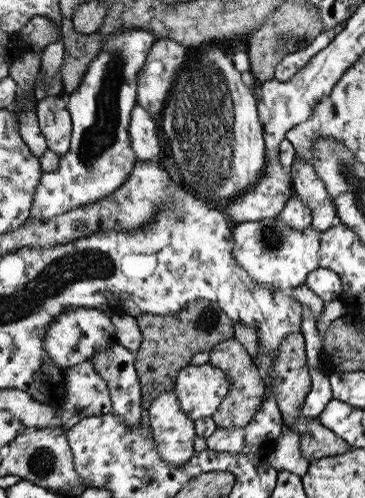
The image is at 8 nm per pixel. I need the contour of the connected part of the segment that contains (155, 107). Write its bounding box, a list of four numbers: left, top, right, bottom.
[138,39,184,119]

